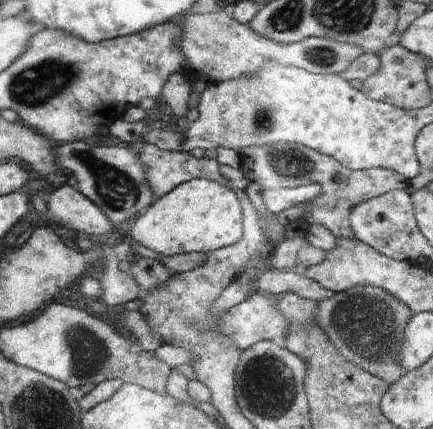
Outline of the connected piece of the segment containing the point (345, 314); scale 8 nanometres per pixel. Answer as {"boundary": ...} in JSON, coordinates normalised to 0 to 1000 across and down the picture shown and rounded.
{"boundary":[[[841,662],[737,704],[732,751],[804,841],[850,860],[855,874],[878,879],[903,900],[942,867],[921,830],[931,811],[933,765],[954,732],[940,711],[889,674]]]}

